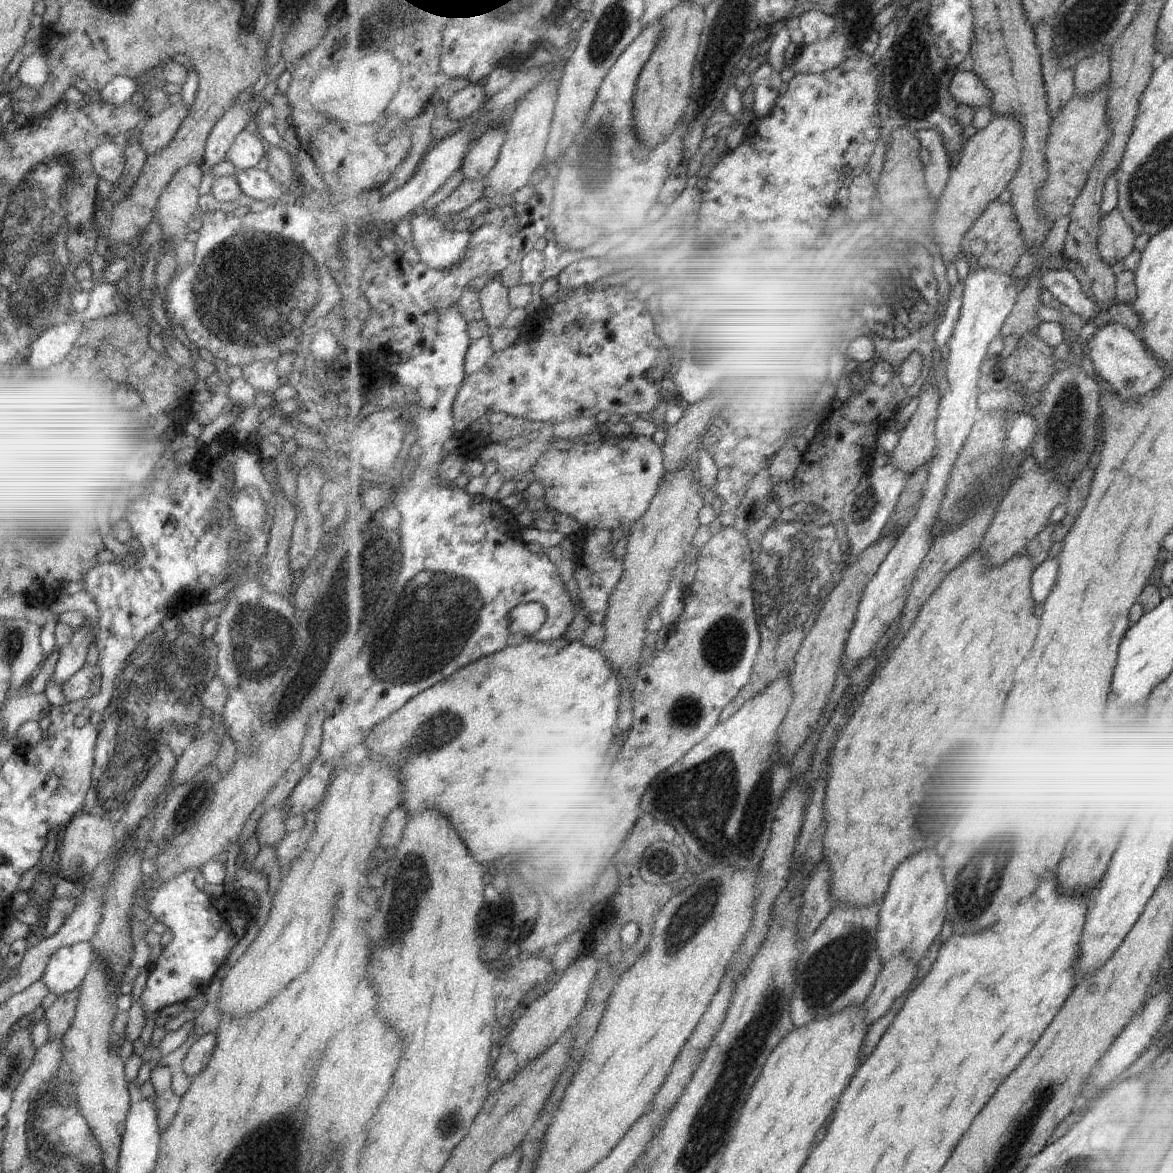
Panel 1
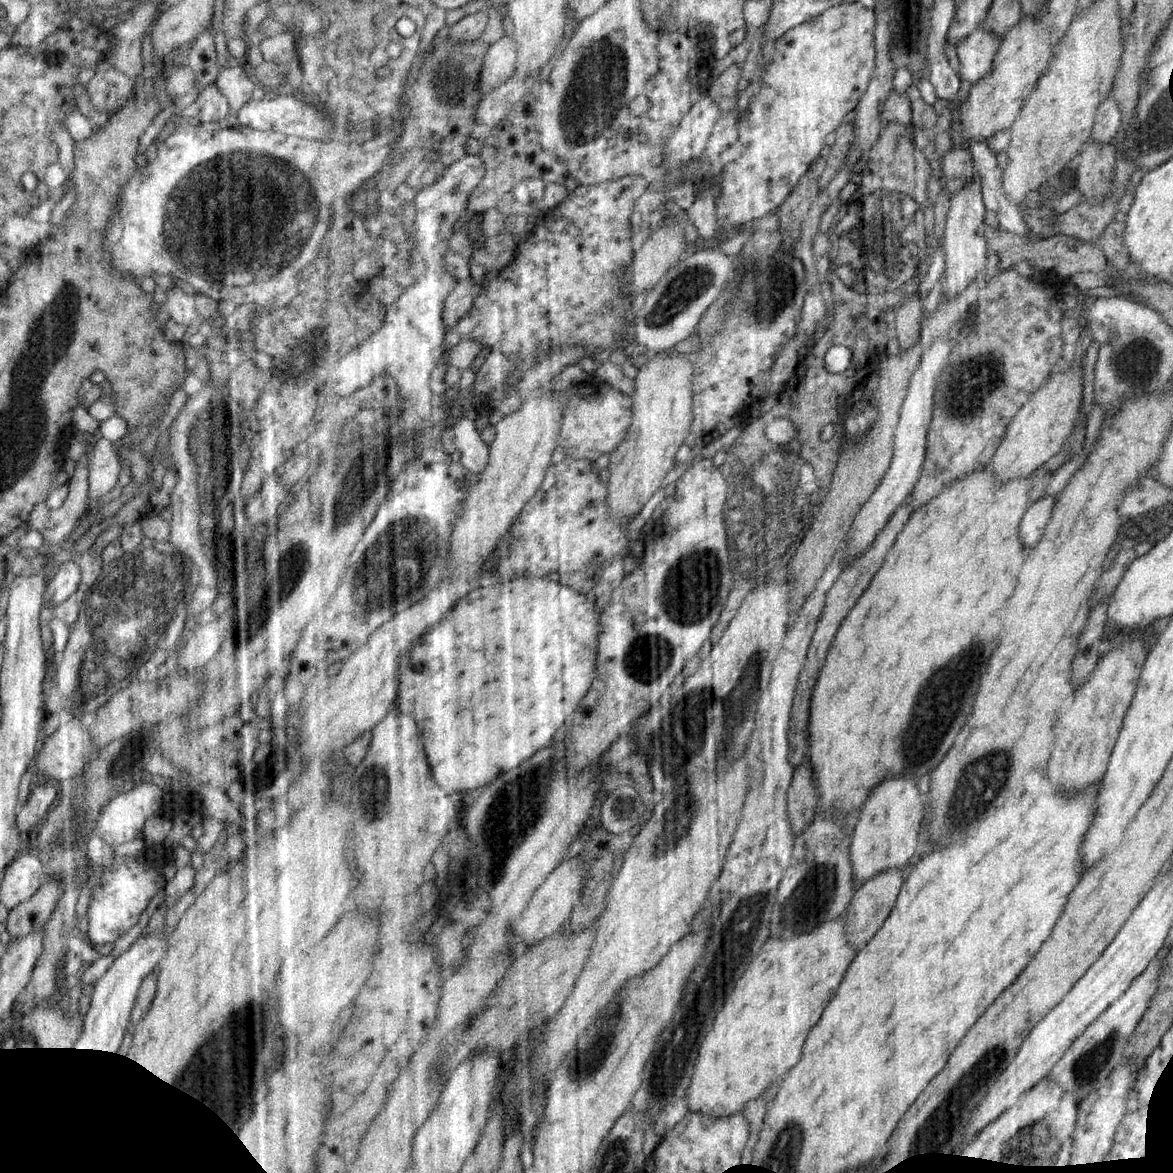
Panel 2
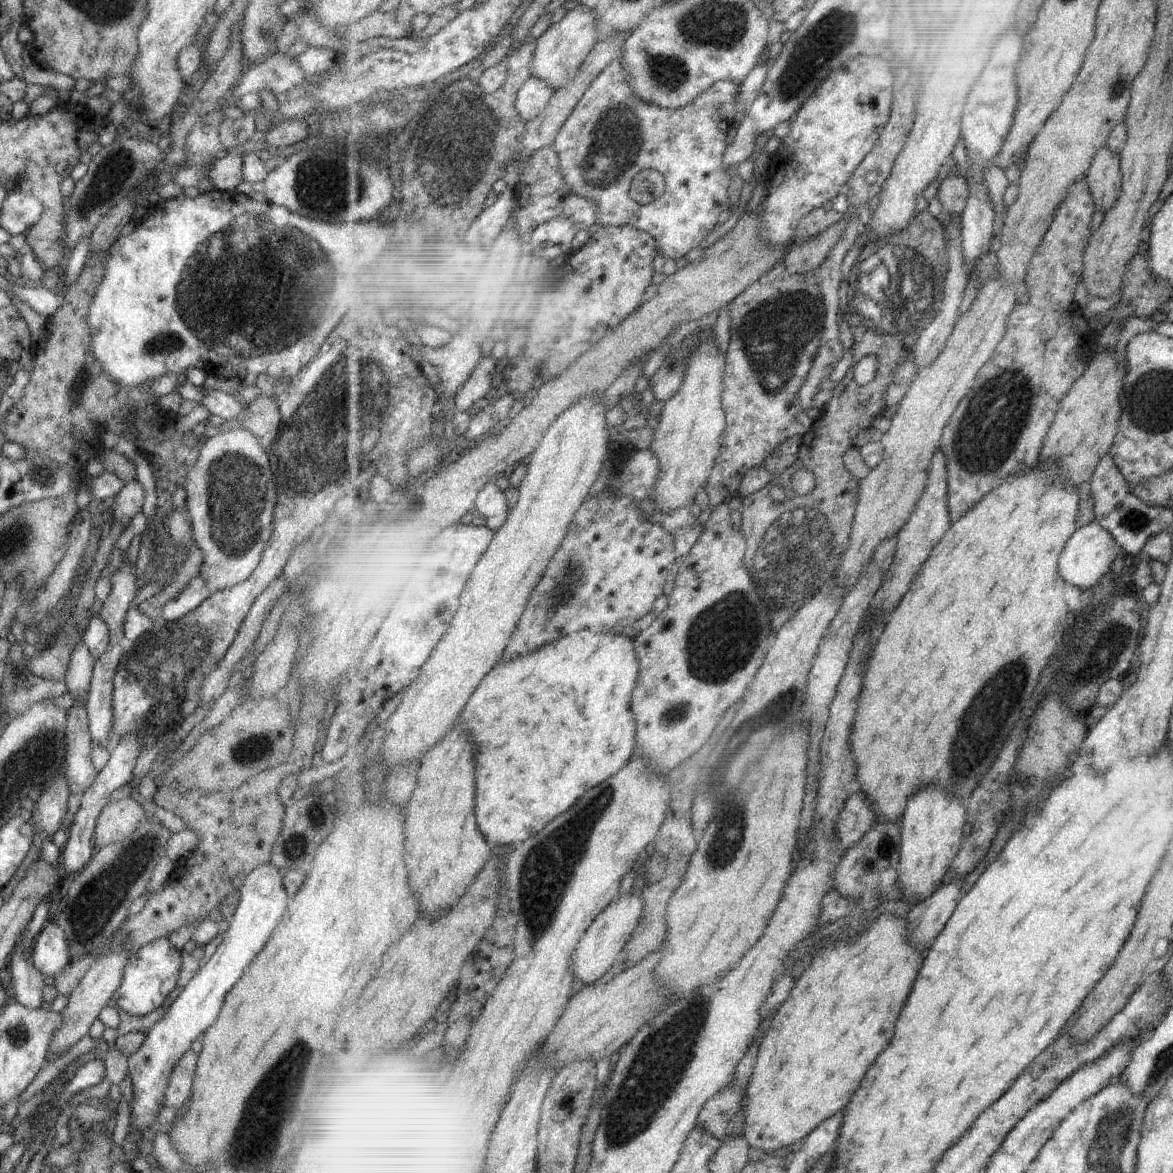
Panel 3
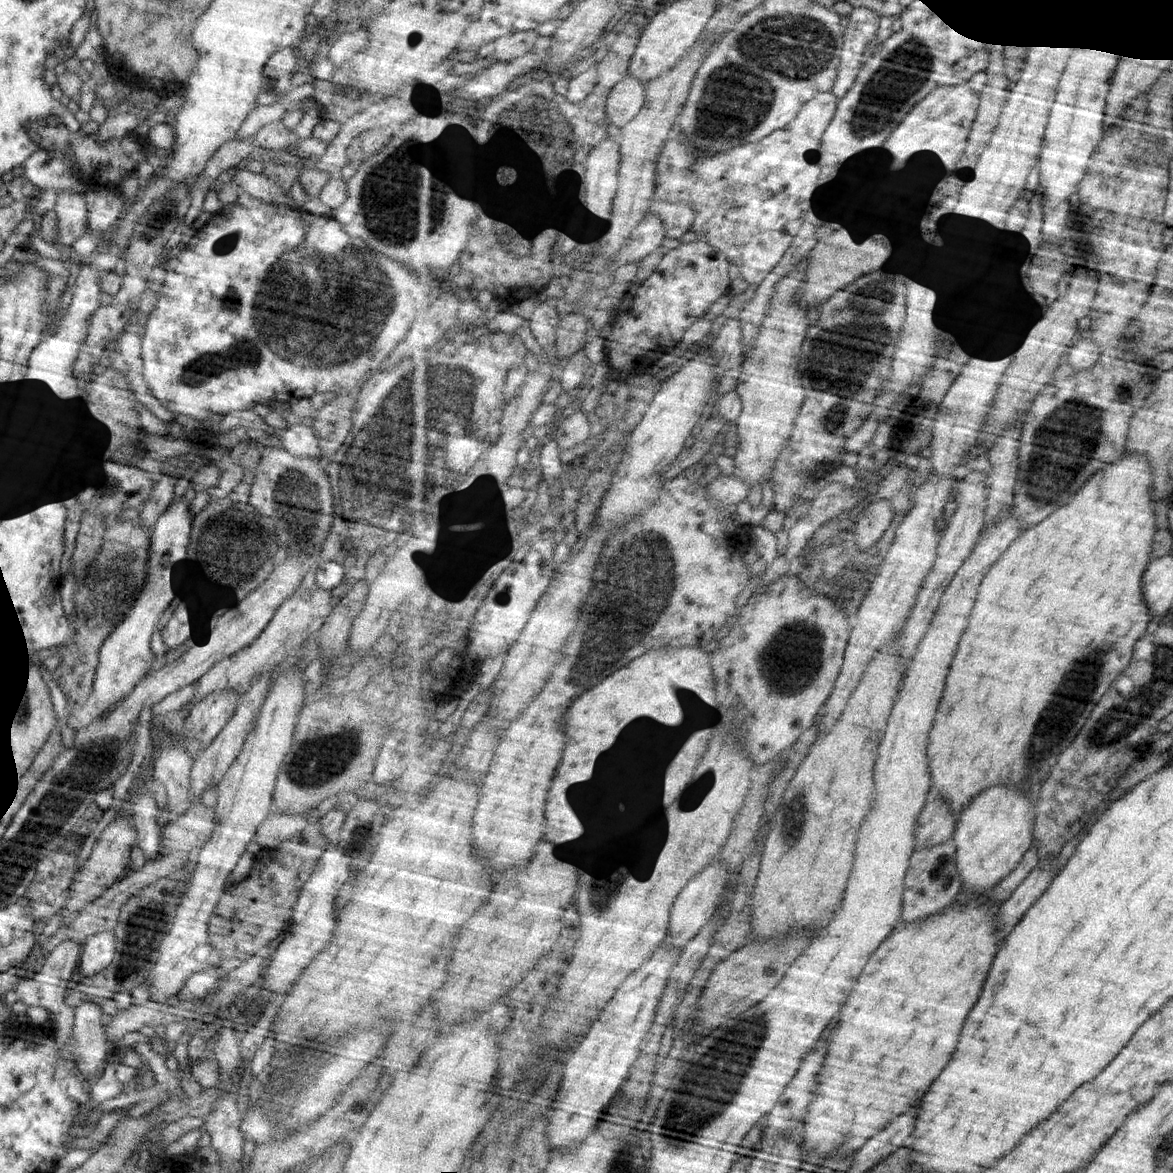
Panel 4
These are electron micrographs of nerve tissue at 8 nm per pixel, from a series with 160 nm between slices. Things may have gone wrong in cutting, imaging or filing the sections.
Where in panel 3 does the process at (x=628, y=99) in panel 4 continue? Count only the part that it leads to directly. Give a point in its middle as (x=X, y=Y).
(x=535, y=97)

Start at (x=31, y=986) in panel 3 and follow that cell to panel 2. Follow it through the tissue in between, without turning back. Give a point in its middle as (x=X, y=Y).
(x=19, y=685)

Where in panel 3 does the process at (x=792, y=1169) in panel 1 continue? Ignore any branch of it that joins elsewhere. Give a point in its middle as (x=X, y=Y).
(x=845, y=1007)

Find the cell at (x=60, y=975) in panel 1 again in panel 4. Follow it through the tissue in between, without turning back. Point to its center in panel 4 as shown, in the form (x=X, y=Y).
(x=98, y=952)

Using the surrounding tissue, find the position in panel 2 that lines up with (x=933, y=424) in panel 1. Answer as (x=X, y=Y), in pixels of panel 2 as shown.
(x=912, y=379)

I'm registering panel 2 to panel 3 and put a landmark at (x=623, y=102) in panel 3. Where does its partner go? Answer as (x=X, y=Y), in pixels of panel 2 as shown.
(x=614, y=46)

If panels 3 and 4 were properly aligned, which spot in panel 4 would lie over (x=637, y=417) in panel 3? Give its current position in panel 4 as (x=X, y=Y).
(x=704, y=441)

